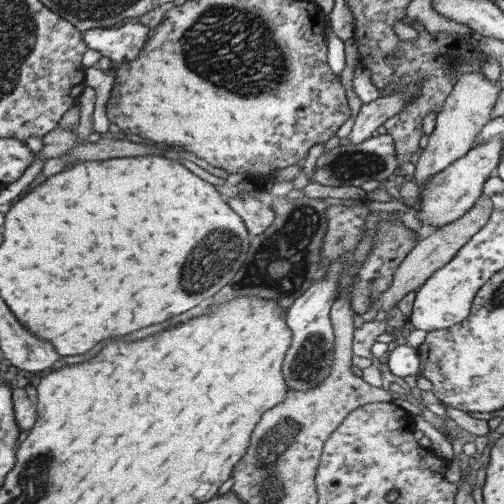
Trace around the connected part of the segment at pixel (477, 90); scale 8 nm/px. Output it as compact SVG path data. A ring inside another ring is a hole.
M482 71L464 74L454 83L453 89L443 102L443 107L437 114L434 130L429 134L427 146L414 170L414 179L422 188L431 176L442 172L454 161L462 158L469 150L472 150L475 138L491 120L494 107L497 106L498 96L502 87L498 81L490 82L484 77Z

